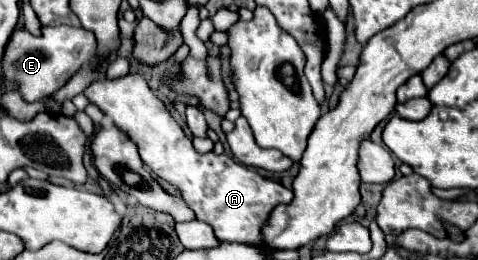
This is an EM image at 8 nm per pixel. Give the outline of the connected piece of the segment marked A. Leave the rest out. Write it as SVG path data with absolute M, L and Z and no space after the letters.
M135 73L121 79L95 79L85 91L85 97L95 103L113 123L127 131L139 147L143 163L163 181L171 183L185 203L193 209L195 217L213 227L219 241L255 243L259 239L261 225L267 221L271 209L279 203L289 203L293 191L281 183L259 175L255 169L237 163L229 155L199 153L191 145L191 139L183 133L181 125L169 113L165 103L153 95L147 81Z

